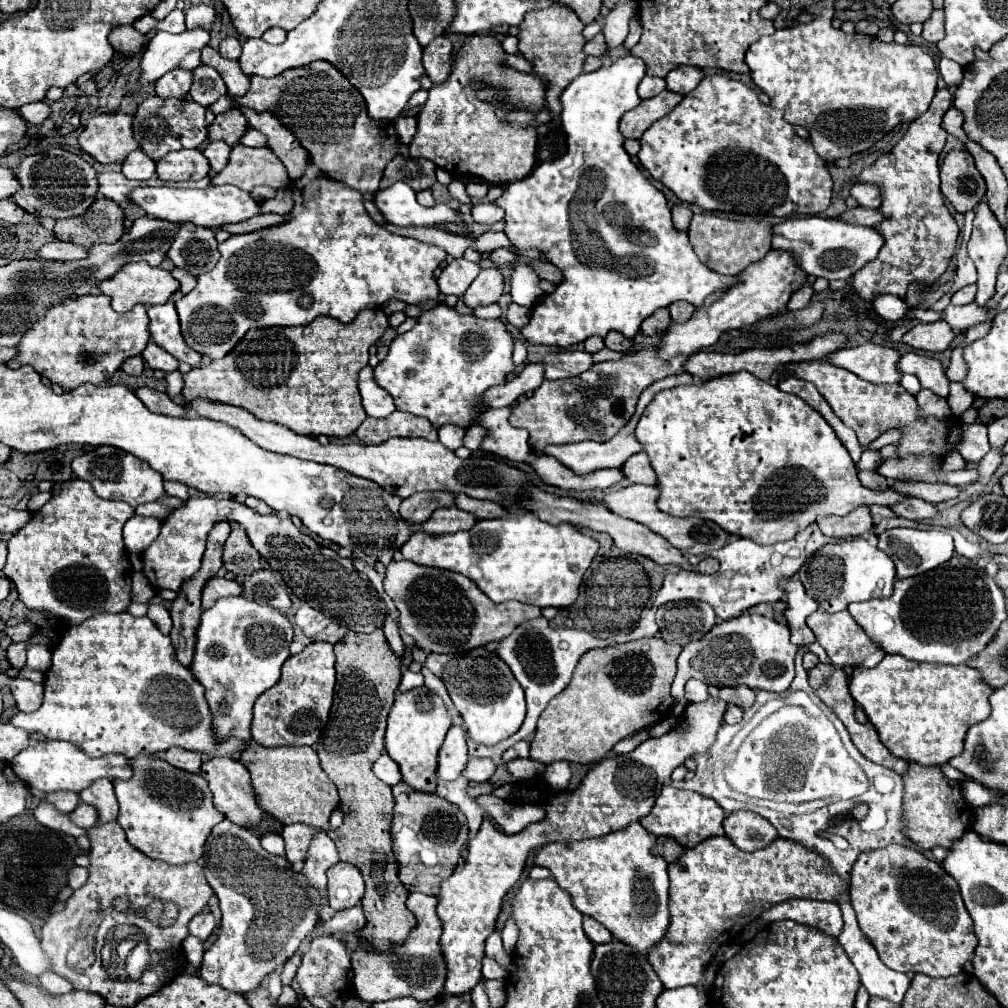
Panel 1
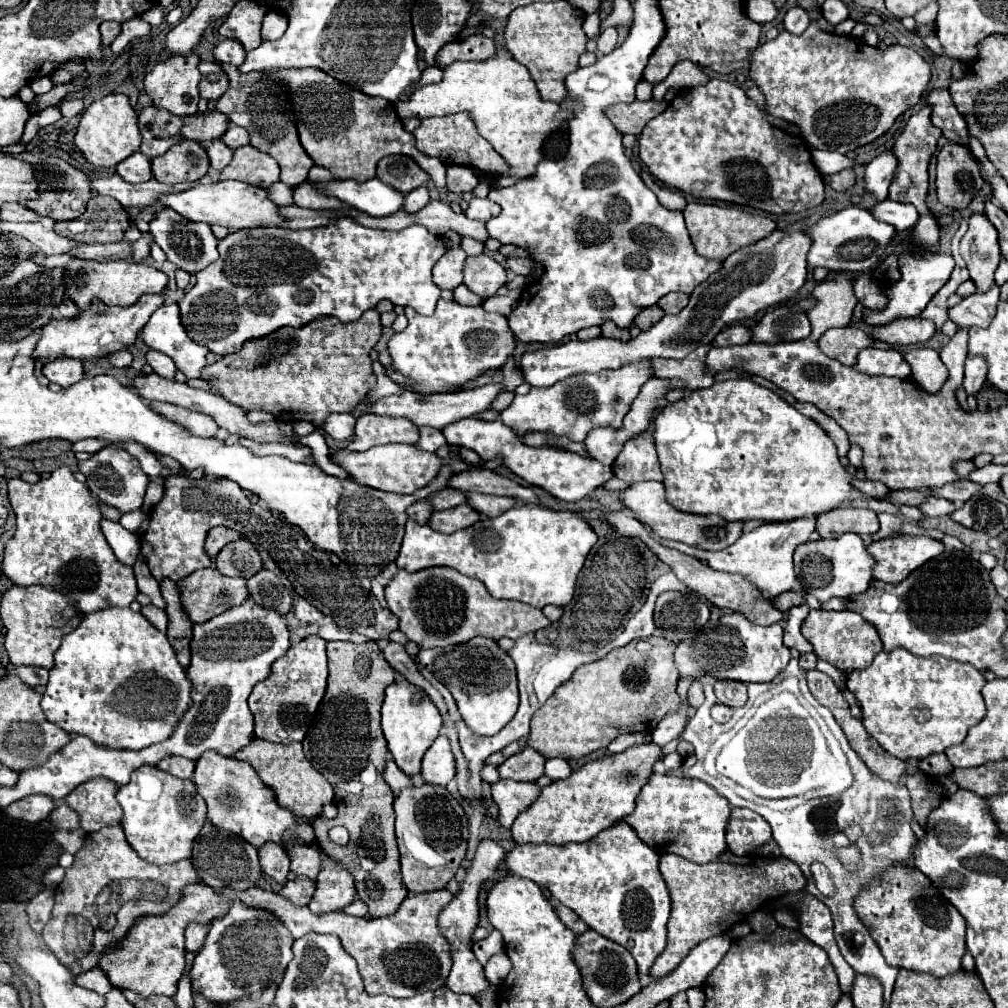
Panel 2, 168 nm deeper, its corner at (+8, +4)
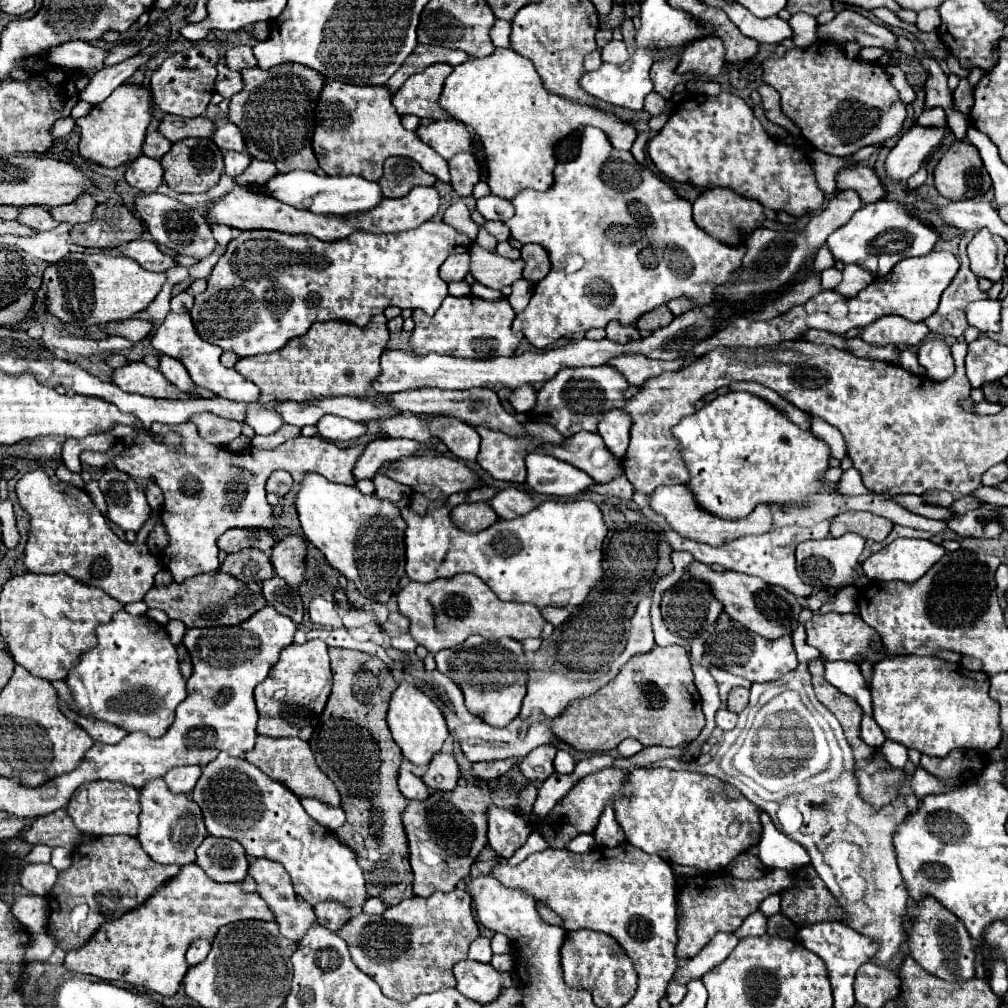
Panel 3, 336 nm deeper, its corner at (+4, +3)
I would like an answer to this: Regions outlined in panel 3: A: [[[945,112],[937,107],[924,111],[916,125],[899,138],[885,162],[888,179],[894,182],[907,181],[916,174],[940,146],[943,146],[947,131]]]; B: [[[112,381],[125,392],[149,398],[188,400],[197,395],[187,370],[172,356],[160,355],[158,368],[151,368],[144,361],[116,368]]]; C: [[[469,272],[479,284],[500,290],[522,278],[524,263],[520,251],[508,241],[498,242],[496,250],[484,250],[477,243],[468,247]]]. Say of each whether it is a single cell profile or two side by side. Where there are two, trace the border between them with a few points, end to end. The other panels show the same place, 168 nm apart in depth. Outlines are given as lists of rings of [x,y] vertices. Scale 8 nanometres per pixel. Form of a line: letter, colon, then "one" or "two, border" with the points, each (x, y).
A: two, border (916, 125), (939, 127), (945, 131)
B: two, border (158, 368), (182, 391), (194, 392)
C: two, border (493, 251), (509, 259), (520, 259)

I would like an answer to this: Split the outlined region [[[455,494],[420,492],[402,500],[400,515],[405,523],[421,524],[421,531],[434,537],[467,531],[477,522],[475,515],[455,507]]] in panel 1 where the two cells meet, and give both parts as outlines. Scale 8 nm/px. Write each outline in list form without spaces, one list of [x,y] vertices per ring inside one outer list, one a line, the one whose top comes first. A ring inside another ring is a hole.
[[[441,491],[420,492],[402,500],[400,515],[405,523],[423,524],[431,518],[431,514],[441,507],[454,507],[455,494]]]
[[[441,507],[431,514],[428,521],[421,524],[421,531],[434,537],[467,531],[477,522],[475,515],[458,507]]]

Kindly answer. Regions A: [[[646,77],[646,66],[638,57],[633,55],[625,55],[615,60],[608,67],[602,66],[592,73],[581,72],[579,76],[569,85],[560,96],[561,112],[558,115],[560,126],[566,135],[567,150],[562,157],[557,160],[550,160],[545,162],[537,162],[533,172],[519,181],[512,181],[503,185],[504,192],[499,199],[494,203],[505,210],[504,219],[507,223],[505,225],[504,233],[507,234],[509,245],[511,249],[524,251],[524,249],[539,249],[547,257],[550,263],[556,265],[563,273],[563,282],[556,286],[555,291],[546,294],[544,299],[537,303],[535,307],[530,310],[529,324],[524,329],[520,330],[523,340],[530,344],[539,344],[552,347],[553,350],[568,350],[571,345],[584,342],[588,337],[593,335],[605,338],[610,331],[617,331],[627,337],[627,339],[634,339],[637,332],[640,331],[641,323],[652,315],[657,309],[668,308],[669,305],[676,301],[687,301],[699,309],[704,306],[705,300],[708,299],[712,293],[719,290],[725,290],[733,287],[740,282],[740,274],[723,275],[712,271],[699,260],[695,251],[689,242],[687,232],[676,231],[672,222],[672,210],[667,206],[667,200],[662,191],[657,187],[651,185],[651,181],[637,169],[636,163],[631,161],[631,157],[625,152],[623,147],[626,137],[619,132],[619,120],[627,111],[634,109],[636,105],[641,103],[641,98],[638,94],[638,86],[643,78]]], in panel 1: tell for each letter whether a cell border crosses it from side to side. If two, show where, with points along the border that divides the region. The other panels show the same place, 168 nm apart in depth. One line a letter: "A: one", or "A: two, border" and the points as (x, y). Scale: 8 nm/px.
A: one

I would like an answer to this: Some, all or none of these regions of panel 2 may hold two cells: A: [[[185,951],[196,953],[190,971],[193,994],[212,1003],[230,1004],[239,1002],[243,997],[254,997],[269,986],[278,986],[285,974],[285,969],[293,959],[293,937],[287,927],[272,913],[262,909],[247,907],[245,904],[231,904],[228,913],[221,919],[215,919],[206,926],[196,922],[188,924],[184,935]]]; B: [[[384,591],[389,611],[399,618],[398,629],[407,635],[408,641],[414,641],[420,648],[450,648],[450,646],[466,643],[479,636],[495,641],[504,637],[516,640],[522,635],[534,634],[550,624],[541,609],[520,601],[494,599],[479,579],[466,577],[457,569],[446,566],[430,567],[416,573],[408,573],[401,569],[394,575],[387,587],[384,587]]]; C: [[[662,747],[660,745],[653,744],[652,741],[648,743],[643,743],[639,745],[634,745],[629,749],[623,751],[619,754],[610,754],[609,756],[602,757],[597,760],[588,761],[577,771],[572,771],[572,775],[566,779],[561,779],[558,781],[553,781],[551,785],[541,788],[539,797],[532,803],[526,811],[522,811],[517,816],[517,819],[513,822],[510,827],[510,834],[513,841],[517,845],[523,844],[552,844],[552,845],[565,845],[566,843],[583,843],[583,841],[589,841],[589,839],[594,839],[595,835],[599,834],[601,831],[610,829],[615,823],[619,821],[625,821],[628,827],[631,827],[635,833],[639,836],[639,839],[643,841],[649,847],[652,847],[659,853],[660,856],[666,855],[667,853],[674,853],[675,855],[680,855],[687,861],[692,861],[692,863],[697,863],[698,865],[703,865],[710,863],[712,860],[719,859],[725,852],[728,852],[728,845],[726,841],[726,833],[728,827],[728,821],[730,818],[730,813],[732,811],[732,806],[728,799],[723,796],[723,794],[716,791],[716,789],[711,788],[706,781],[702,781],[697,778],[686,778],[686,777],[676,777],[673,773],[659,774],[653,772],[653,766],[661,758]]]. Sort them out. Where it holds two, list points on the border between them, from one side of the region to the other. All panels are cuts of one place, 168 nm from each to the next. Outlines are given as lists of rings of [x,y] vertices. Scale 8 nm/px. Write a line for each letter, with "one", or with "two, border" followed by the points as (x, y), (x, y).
A: two, border (208, 926), (204, 943), (196, 953)
B: one
C: two, border (652, 771), (635, 797), (634, 808), (621, 819)

